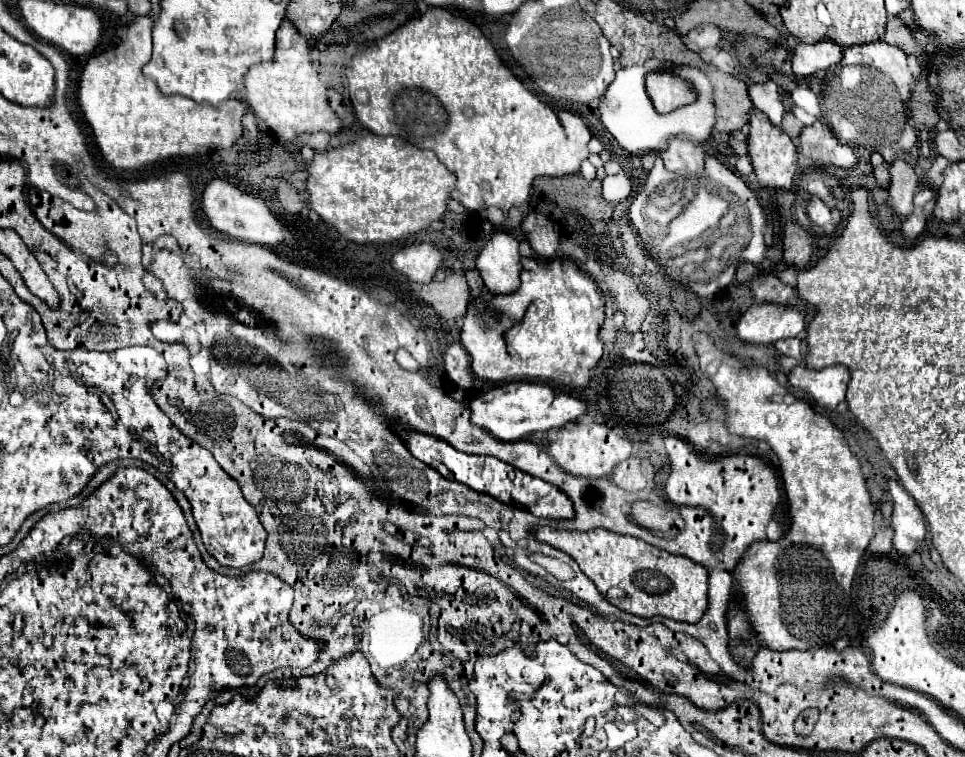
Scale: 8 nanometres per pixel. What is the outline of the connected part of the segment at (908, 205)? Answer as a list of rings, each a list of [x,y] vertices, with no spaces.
[[[898,158],[890,166],[892,184],[890,184],[890,204],[900,216],[908,216],[914,210],[914,190],[918,188],[918,176],[914,172],[914,166],[906,160]]]

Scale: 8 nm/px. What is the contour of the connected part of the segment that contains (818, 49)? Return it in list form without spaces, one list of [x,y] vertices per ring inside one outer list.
[[[824,38],[816,44],[798,44],[794,50],[792,72],[796,76],[812,76],[818,70],[828,70],[836,66],[842,58],[842,46]]]

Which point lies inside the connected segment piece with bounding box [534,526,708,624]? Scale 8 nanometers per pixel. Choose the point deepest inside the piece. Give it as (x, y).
(658, 583)

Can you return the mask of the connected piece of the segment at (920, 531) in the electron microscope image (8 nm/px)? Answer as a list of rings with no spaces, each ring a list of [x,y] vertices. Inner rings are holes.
[[[888,480],[888,492],[894,500],[892,528],[894,528],[894,546],[900,554],[912,554],[926,536],[926,520],[914,498],[898,484],[898,480]]]

